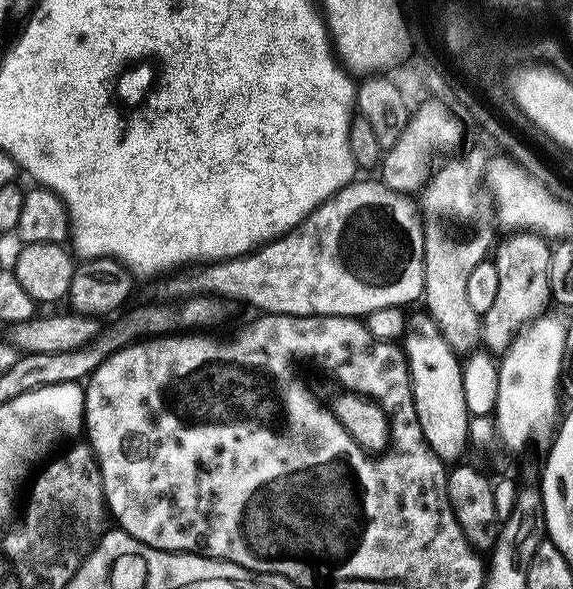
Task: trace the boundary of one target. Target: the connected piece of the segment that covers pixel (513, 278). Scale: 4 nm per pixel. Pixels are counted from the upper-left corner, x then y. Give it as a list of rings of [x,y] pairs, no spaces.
[[[518,231],[509,237],[512,238],[494,253],[498,267],[498,296],[490,306],[490,311],[482,314],[480,326],[483,348],[493,355],[507,353],[522,330],[547,310],[544,308],[550,305],[552,296],[548,282],[548,261],[552,258],[549,242],[527,231]]]

